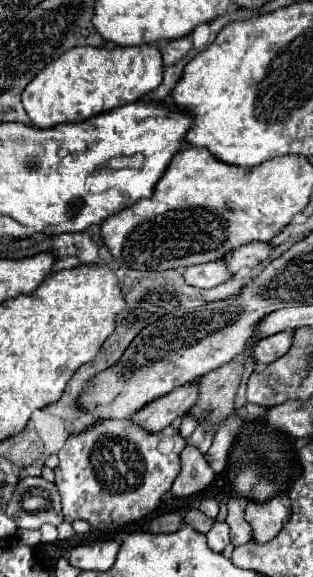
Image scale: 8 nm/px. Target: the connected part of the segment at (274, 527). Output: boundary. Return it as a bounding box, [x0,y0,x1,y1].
[246,496,290,544]

